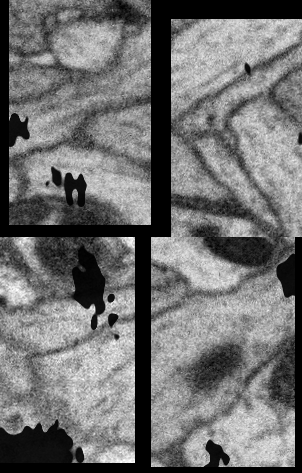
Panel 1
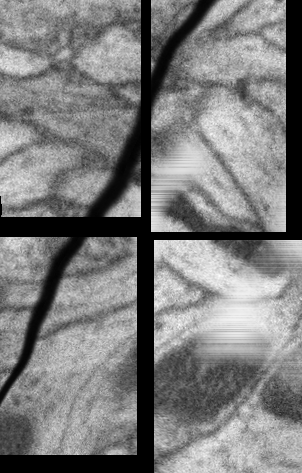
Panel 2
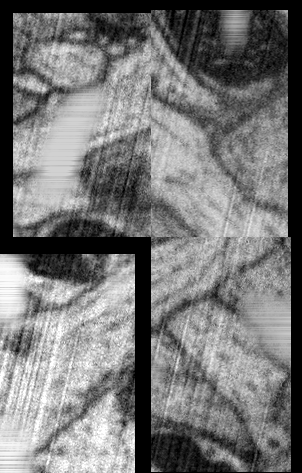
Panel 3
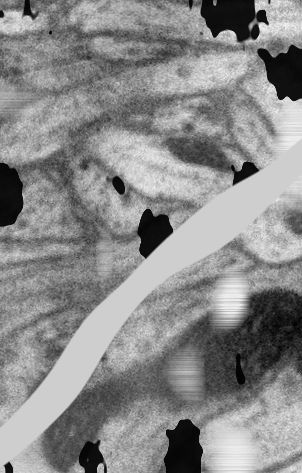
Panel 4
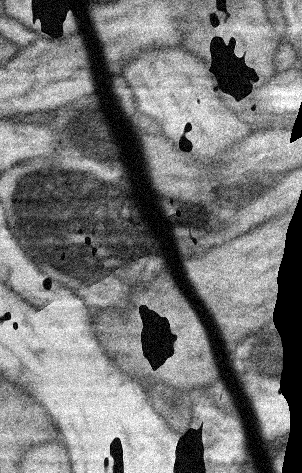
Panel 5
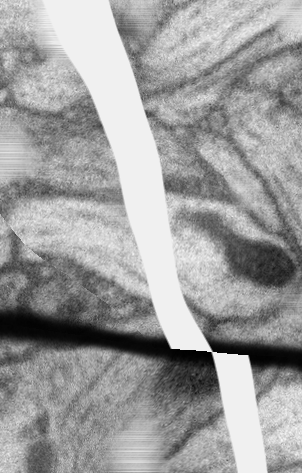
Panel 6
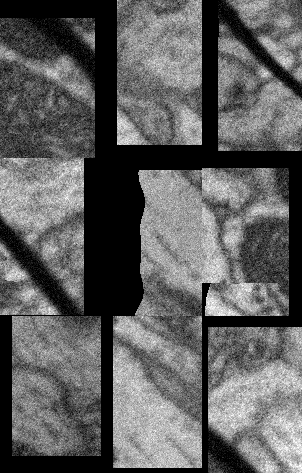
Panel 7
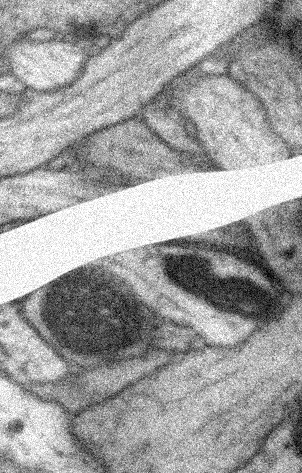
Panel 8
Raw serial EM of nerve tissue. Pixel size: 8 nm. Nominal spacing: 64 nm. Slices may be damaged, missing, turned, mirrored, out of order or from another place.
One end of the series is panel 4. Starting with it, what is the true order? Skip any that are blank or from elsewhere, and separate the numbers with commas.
4, 2, 6, 1, 8, 3, 5, 7

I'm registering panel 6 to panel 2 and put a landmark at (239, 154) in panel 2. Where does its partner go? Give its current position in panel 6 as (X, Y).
(283, 172)

